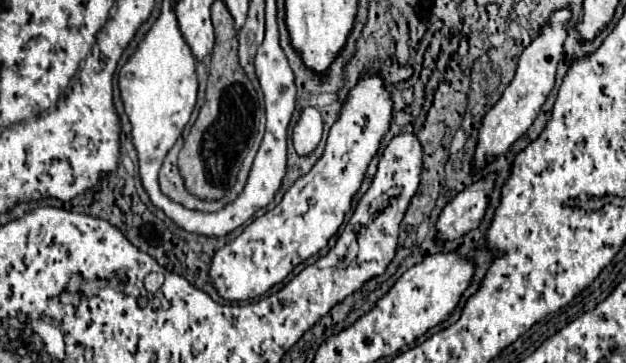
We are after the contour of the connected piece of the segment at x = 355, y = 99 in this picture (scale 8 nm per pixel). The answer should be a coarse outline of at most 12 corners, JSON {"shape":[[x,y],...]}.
{"shape":[[365,70],[325,152],[213,254],[221,298],[259,298],[327,246],[389,130]]}

